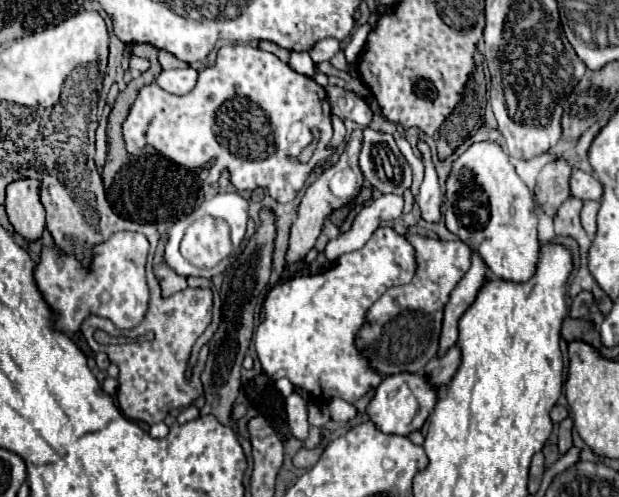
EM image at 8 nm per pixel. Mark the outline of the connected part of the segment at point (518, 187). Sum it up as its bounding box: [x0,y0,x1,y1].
[444,142,538,282]

